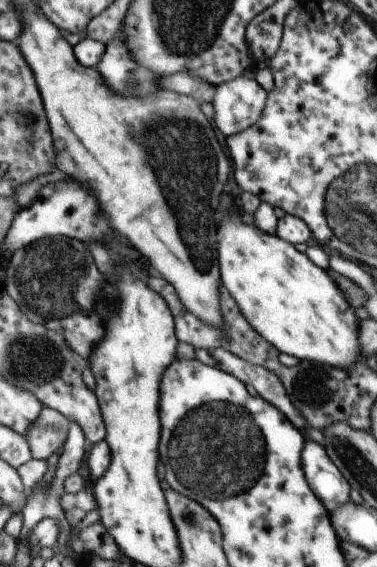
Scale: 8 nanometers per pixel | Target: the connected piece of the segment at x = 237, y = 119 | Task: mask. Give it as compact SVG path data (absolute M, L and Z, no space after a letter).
M242 74L236 79L216 86L216 94L212 100L216 127L226 138L238 135L252 127L262 115L267 100L267 90L252 76Z

